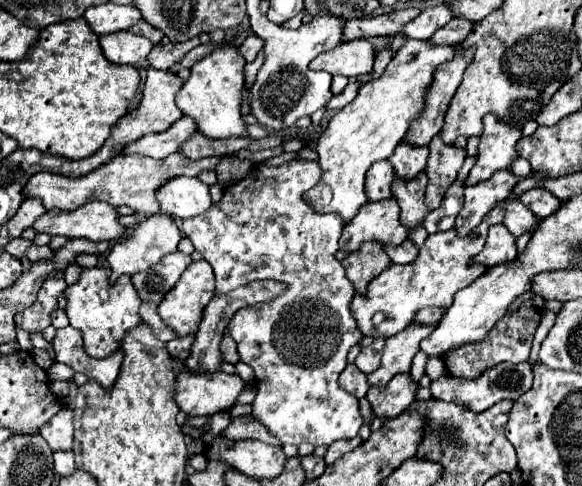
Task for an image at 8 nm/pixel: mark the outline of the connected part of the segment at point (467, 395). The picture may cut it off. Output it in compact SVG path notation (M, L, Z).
M500 363L488 371L484 371L484 375L476 377L476 379L456 379L452 375L444 375L440 379L434 379L432 385L430 385L430 391L432 391L432 397L434 399L440 399L440 401L452 401L452 403L458 403L458 405L464 405L468 407L470 411L486 411L490 409L494 403L502 401L502 399L510 399L510 401L516 401L522 393L526 393L530 387L532 387L532 365L530 363L518 363L518 365L512 365L512 363Z

